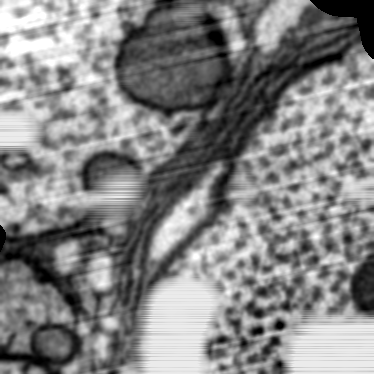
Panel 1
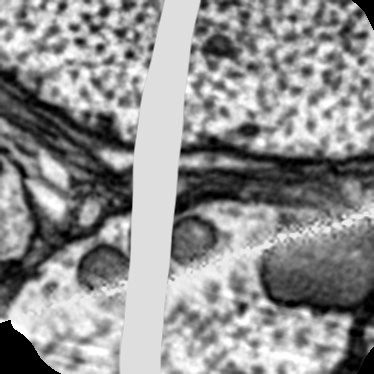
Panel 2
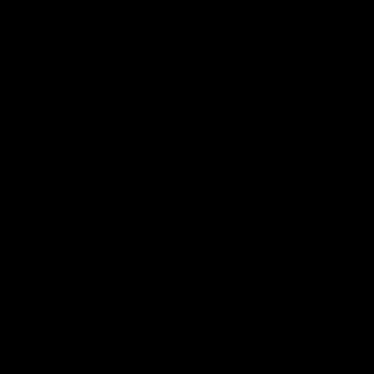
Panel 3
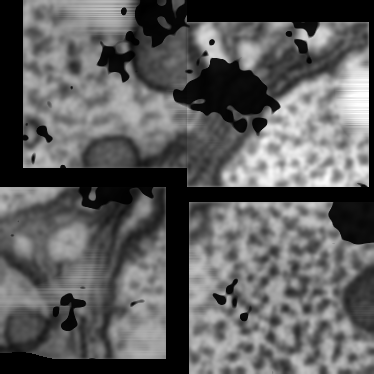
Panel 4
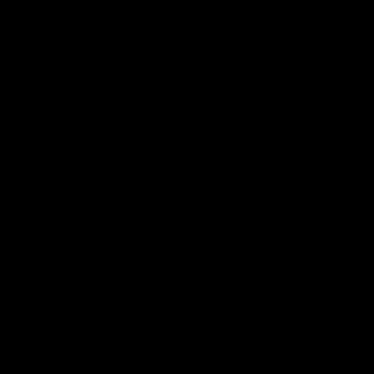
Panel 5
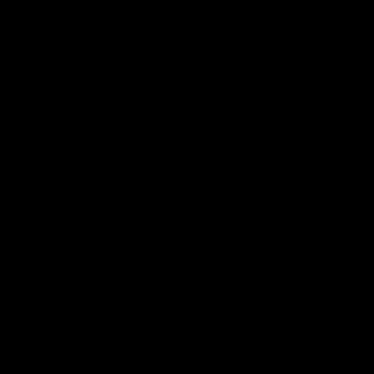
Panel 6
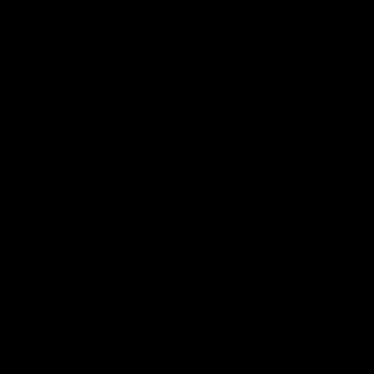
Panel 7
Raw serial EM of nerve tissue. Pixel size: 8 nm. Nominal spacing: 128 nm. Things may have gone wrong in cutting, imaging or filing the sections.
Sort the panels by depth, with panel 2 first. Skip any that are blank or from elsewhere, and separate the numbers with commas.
2, 1, 4

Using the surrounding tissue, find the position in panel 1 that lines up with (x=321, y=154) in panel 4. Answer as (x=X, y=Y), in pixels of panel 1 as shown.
(x=326, y=133)

